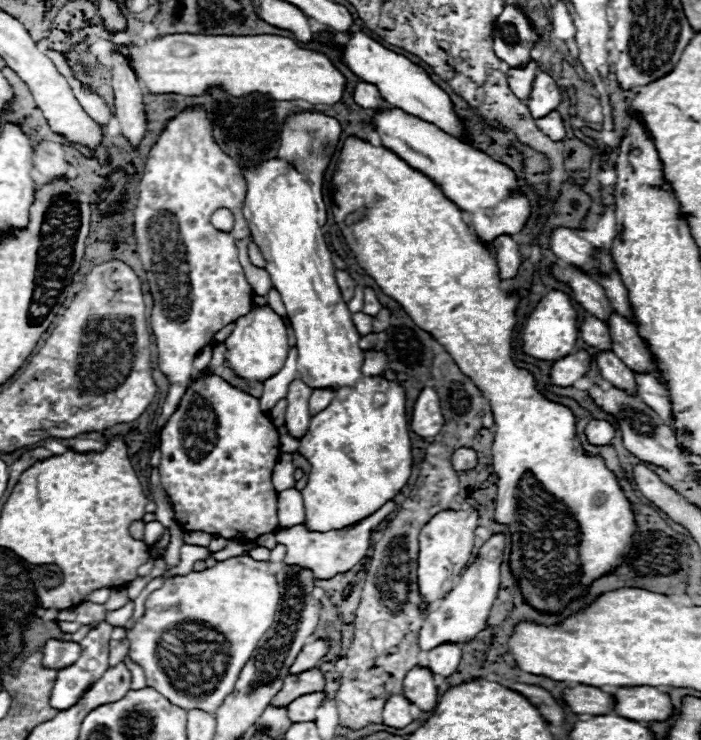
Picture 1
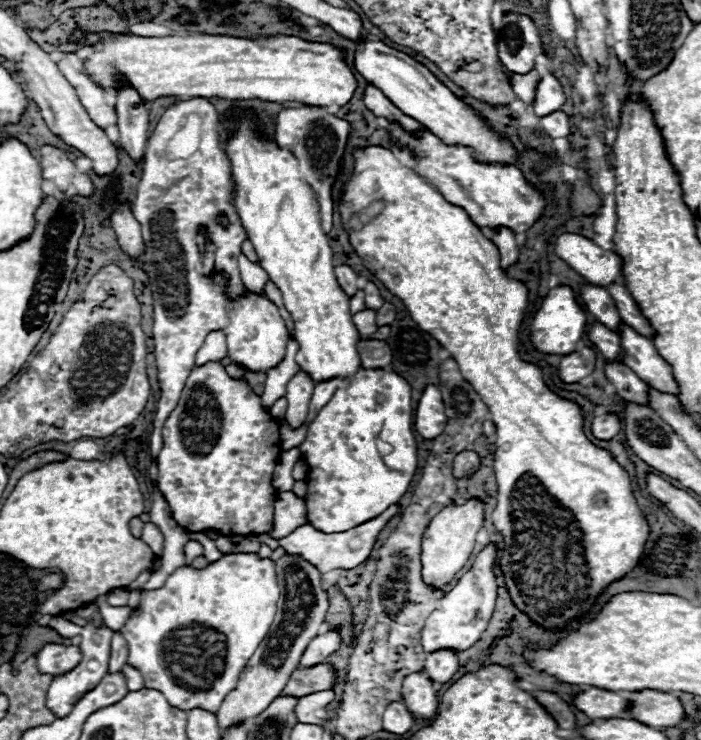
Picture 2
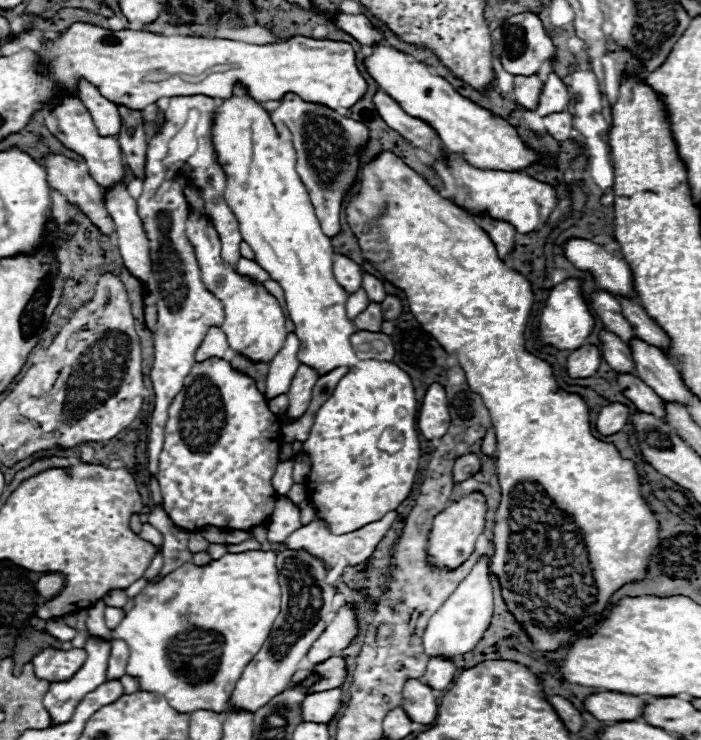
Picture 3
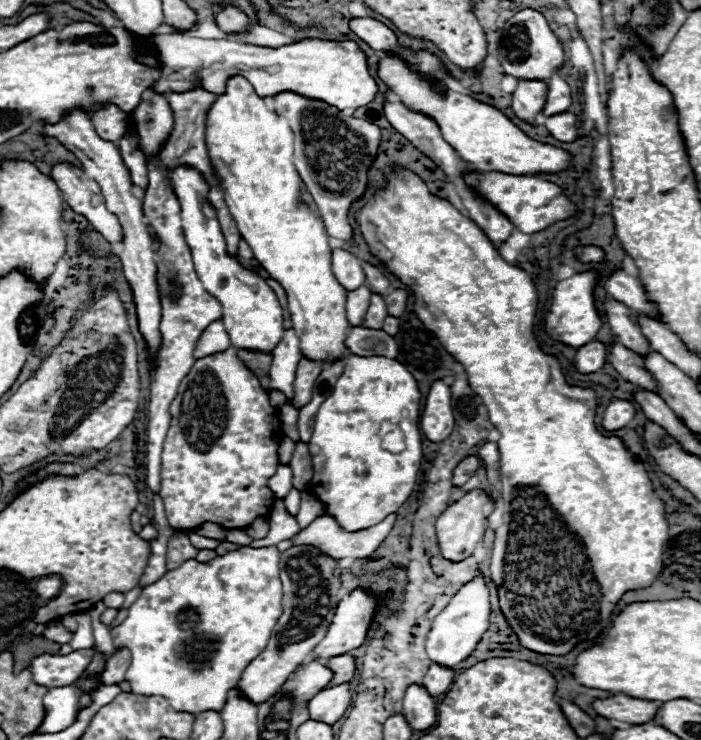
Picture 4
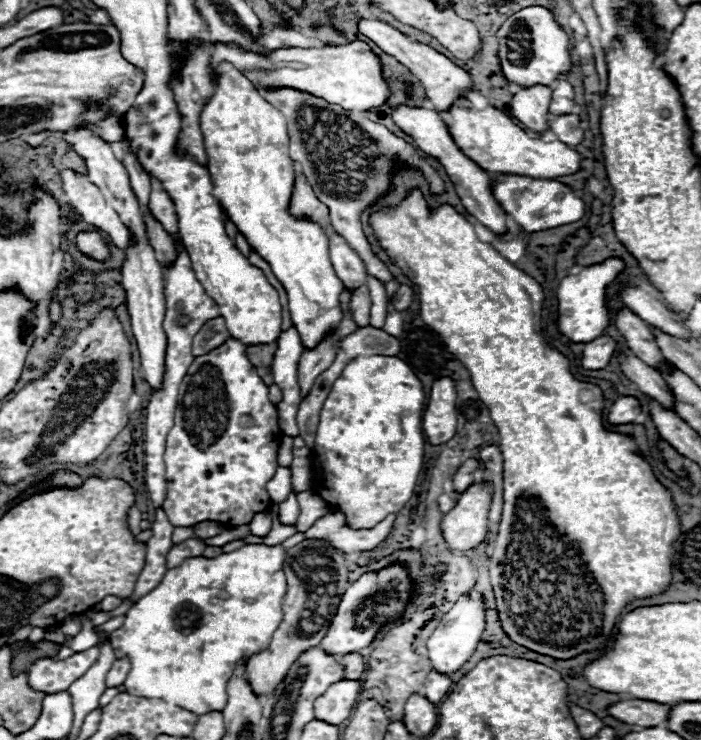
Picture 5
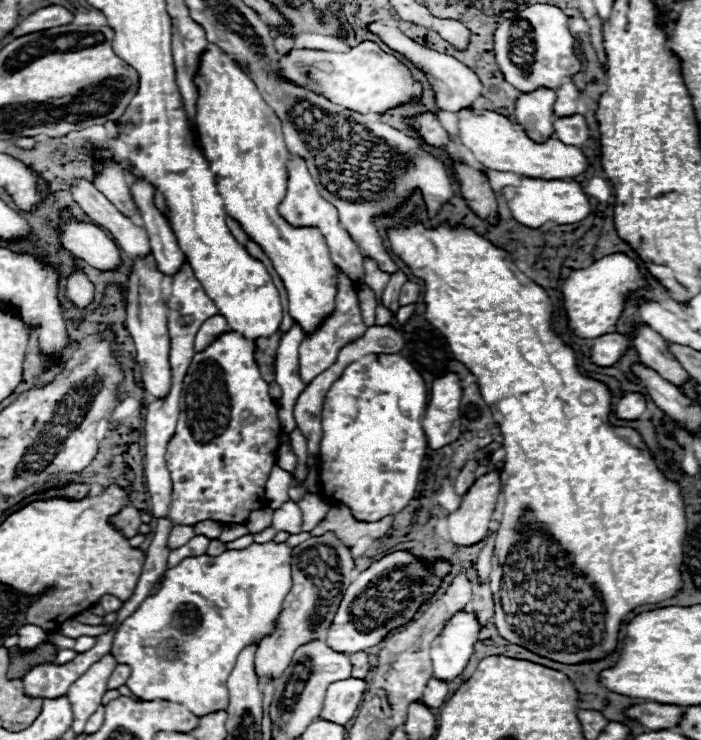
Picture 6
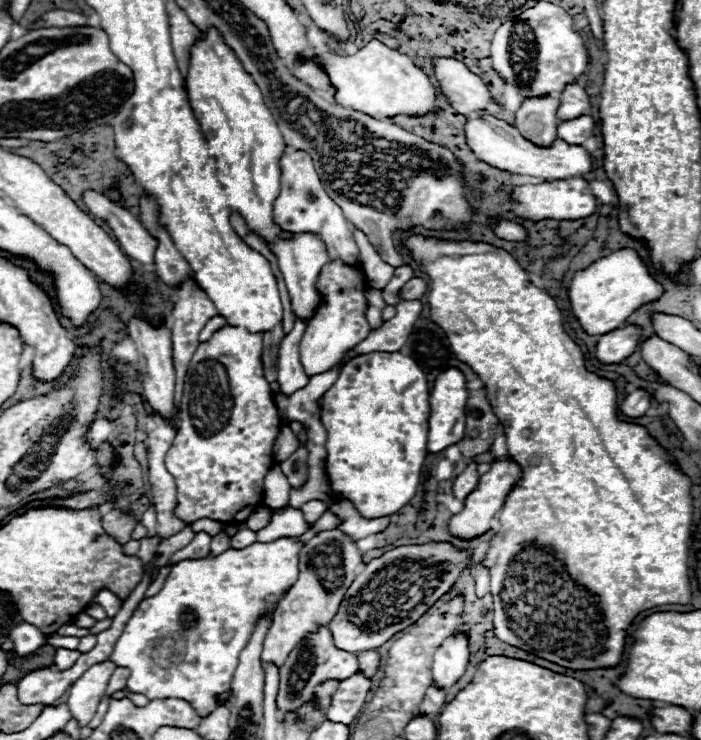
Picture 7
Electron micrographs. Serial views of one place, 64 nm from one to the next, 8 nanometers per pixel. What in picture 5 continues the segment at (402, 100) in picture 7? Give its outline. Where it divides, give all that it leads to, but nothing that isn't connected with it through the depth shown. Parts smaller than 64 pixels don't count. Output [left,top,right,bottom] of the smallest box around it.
[210,42,392,112]

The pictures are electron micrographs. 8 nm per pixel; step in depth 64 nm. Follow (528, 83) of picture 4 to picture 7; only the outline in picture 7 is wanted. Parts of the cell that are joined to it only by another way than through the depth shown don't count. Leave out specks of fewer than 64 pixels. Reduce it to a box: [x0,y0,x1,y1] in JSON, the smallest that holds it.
[516,96,558,146]

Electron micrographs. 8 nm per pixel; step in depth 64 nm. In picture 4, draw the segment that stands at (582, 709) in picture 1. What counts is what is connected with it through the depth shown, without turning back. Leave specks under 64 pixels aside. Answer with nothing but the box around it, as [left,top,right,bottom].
[594,694,660,724]

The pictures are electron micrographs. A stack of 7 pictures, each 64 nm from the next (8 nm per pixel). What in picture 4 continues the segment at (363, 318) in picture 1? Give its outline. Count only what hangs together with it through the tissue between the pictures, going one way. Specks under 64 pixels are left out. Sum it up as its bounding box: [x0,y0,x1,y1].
[364,294,388,330]

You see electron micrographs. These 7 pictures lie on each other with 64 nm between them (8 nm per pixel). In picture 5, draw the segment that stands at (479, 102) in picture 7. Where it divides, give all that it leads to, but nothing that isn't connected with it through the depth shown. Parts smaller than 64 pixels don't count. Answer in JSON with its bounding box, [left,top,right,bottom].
[358,20,472,112]

